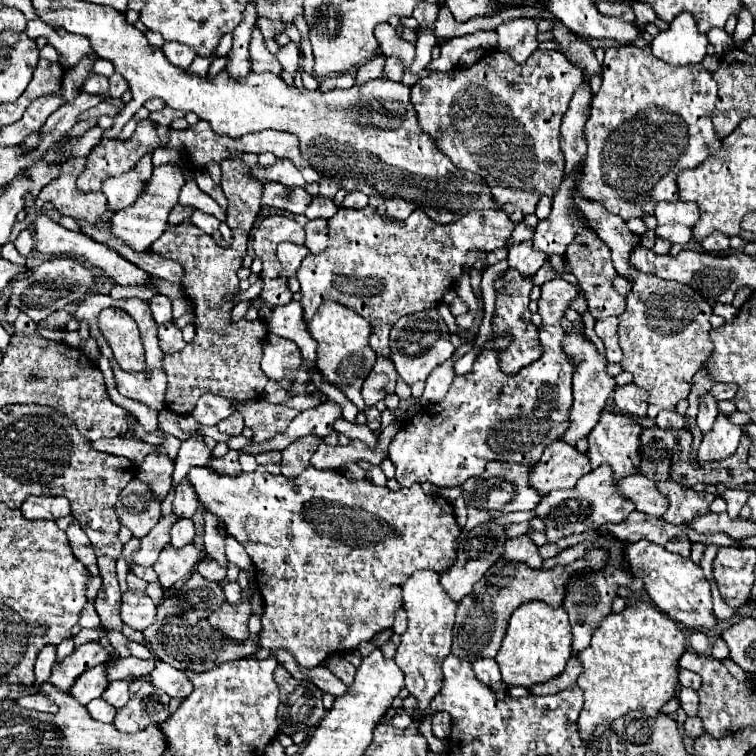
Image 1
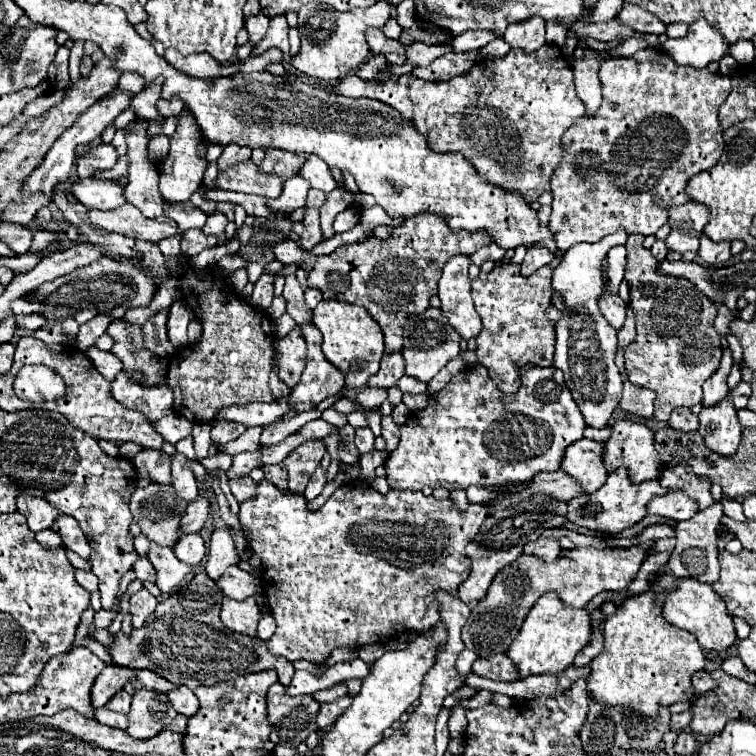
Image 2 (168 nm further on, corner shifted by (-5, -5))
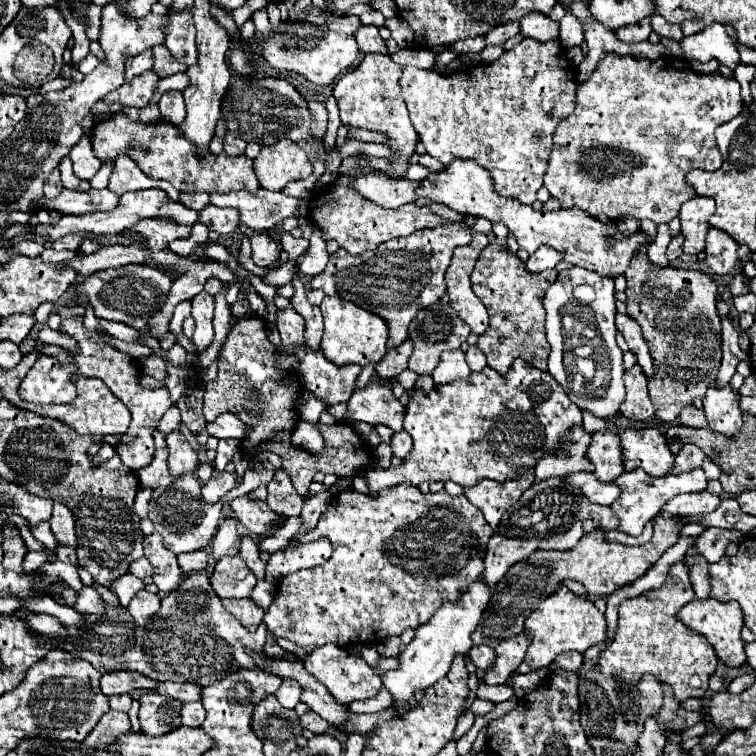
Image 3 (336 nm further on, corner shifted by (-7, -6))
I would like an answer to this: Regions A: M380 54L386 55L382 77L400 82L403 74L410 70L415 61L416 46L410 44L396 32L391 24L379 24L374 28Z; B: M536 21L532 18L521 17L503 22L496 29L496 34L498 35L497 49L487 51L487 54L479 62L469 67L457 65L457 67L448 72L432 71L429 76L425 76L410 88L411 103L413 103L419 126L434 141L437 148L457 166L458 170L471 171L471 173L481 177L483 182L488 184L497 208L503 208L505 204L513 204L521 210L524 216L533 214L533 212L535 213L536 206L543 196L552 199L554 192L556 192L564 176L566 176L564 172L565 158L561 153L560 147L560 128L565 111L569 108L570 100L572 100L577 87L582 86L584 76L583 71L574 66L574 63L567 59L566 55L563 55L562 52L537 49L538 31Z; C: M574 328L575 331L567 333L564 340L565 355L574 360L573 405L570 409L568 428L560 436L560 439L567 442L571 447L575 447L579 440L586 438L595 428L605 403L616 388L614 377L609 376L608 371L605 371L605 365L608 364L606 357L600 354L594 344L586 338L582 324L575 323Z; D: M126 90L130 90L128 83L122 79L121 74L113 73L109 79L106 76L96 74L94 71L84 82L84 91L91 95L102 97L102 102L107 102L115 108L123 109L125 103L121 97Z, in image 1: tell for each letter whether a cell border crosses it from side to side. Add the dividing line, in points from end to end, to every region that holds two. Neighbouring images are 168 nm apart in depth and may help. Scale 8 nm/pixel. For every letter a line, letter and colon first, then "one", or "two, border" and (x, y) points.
A: two, border (386, 57), (389, 55), (396, 56), (402, 63), (405, 71)
B: two, border (497, 49), (504, 51), (517, 63), (525, 61), (536, 49)
C: one
D: two, border (109, 79), (109, 94), (113, 97), (120, 97)

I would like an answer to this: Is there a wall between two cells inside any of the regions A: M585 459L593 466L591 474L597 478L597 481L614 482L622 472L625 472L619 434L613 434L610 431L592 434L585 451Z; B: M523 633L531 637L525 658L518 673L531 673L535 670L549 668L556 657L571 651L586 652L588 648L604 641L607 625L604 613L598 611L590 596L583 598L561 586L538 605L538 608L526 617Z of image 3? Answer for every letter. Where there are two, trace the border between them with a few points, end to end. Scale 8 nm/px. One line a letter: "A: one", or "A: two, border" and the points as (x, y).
A: one
B: one

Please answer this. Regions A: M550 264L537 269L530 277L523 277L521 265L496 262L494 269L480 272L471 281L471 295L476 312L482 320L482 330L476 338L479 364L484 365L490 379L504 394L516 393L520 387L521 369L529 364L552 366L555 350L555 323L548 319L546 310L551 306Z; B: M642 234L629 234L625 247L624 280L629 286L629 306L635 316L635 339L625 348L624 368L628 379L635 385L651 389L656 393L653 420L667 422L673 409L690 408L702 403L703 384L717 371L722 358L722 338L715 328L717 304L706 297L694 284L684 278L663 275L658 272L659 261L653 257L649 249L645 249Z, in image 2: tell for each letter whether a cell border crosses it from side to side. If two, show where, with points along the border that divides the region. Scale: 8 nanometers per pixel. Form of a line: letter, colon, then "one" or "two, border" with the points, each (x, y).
A: one
B: one

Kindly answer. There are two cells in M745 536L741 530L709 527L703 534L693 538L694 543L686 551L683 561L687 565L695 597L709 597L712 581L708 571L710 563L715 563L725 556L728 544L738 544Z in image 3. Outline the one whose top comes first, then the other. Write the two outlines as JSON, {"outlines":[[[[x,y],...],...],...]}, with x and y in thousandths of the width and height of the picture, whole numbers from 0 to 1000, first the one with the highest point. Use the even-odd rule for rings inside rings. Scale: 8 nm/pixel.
{"outlines":[[[[938,697],[926,708],[921,718],[931,739],[938,745],[946,745],[959,735],[963,720],[976,720],[985,709],[987,706],[980,701]]],[[[926,709],[917,712],[918,718],[907,729],[905,735],[905,745],[909,747],[911,765],[919,783],[919,790],[933,792],[938,790],[942,769],[938,742],[931,739],[931,735],[925,729],[921,716]]]]}

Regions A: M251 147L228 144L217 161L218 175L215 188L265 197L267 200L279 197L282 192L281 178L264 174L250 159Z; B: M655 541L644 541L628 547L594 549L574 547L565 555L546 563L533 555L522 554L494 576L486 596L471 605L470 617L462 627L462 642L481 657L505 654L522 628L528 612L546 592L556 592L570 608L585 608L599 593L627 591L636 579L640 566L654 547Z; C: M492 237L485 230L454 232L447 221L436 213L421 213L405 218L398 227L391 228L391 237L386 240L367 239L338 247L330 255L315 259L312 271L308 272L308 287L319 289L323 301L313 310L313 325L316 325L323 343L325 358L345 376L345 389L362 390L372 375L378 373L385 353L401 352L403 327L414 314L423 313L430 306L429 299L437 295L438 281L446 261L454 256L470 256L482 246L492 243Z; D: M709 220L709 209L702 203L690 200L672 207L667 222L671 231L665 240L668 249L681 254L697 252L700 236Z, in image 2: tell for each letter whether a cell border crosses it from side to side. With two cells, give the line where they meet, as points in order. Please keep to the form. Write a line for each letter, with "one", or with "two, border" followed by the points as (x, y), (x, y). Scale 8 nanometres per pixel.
A: two, border (249, 159), (241, 160), (219, 171)
B: one
C: two, border (323, 300), (333, 298), (360, 305), (379, 326), (383, 334), (385, 352)
D: one

